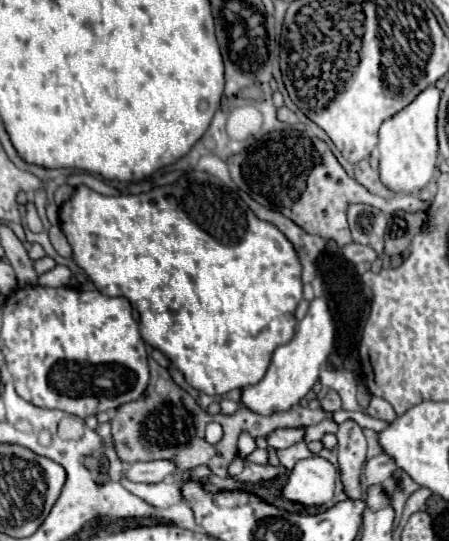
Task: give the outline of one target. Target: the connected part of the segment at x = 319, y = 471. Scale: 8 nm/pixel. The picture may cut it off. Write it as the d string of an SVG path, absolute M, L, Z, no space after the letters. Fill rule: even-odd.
M320 455L300 459L296 461L282 493L288 501L302 505L328 505L334 497L336 475L336 467Z

